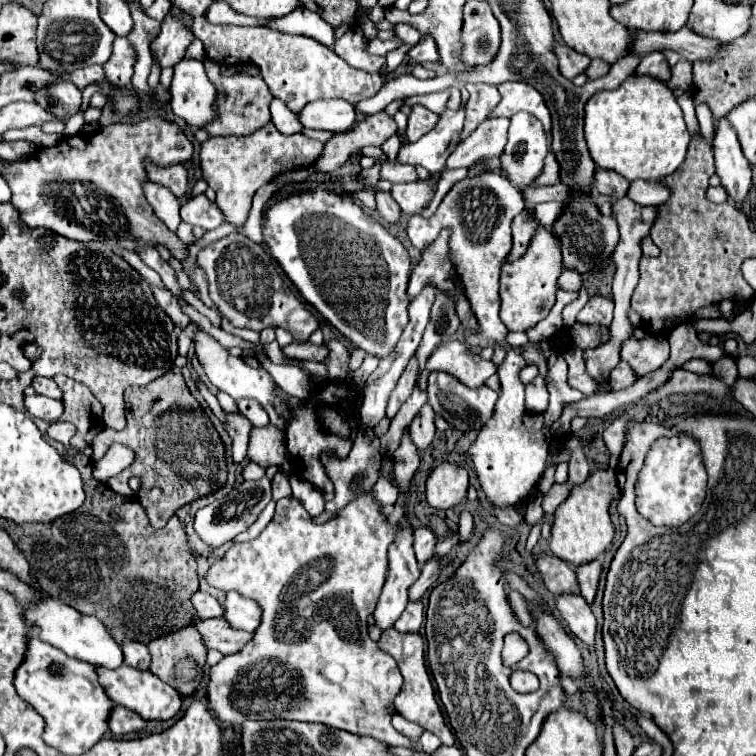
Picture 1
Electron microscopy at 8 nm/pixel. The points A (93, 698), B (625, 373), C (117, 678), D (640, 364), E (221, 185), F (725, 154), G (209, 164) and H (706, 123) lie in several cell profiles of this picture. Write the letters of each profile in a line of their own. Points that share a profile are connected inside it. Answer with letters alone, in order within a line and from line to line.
A
B
C
D
E G
F
H

